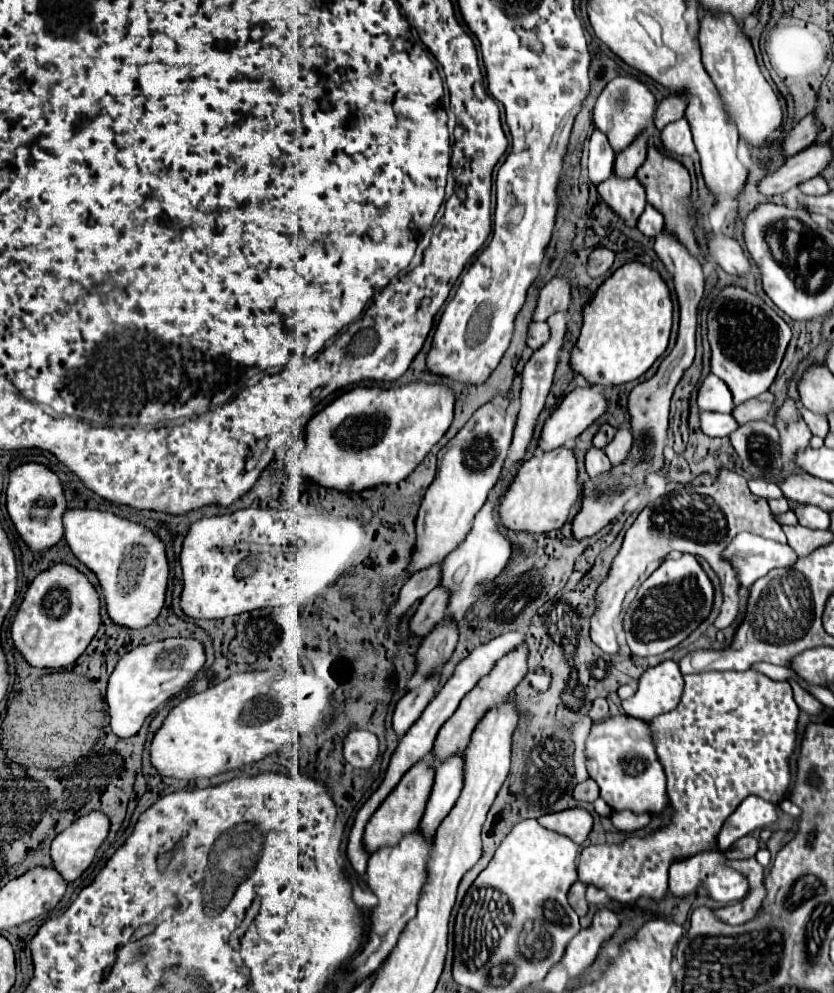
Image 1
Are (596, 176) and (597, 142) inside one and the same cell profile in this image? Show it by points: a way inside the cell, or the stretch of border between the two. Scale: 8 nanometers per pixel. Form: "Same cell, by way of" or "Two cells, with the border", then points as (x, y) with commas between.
Same cell, by way of (597, 175), (598, 157)

